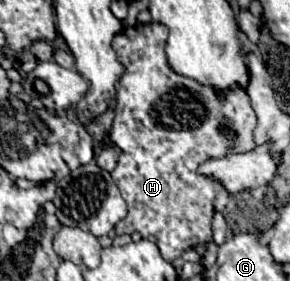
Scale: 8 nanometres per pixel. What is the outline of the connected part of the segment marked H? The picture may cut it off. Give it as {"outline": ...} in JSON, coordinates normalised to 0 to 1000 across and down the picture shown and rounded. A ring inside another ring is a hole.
{"outline":[[[562,85],[438,93],[390,135],[390,178],[438,256],[403,306],[403,384],[376,491],[466,569],[466,584],[390,612],[390,641],[445,733],[445,762],[397,819],[403,833],[479,826],[500,854],[548,875],[562,925],[590,932],[631,890],[728,854],[734,712],[762,662],[686,626],[679,584],[797,534],[866,534],[879,520],[872,463],[886,413],[845,320],[797,320],[776,363],[755,370],[728,313],[603,263],[576,235],[569,149],[576,100]],[[776,413],[817,463],[810,491],[755,463]]]}

